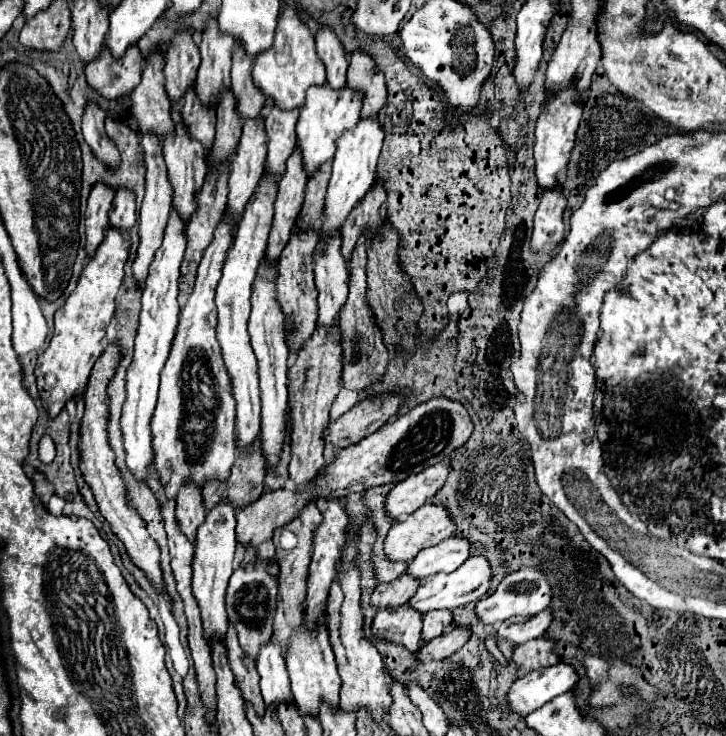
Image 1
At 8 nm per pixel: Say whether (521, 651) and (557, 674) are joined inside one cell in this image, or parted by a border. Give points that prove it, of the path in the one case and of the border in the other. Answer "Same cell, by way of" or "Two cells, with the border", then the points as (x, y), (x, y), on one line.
Two cells, with the border (520, 675), (528, 674), (531, 672), (537, 672), (537, 670), (561, 662)

